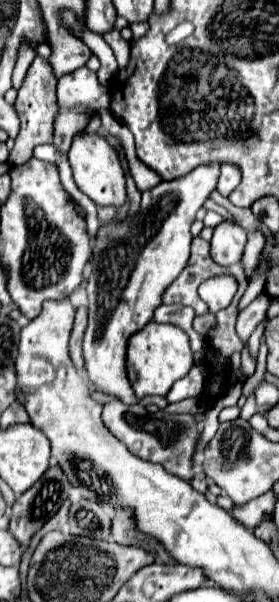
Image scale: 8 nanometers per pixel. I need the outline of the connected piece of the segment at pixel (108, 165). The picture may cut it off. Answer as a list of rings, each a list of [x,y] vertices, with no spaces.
[[[77,134],[73,146],[69,150],[69,162],[73,168],[75,182],[79,190],[89,196],[99,206],[123,206],[127,200],[125,190],[125,174],[119,162],[117,152],[109,146],[109,142],[99,134]]]

